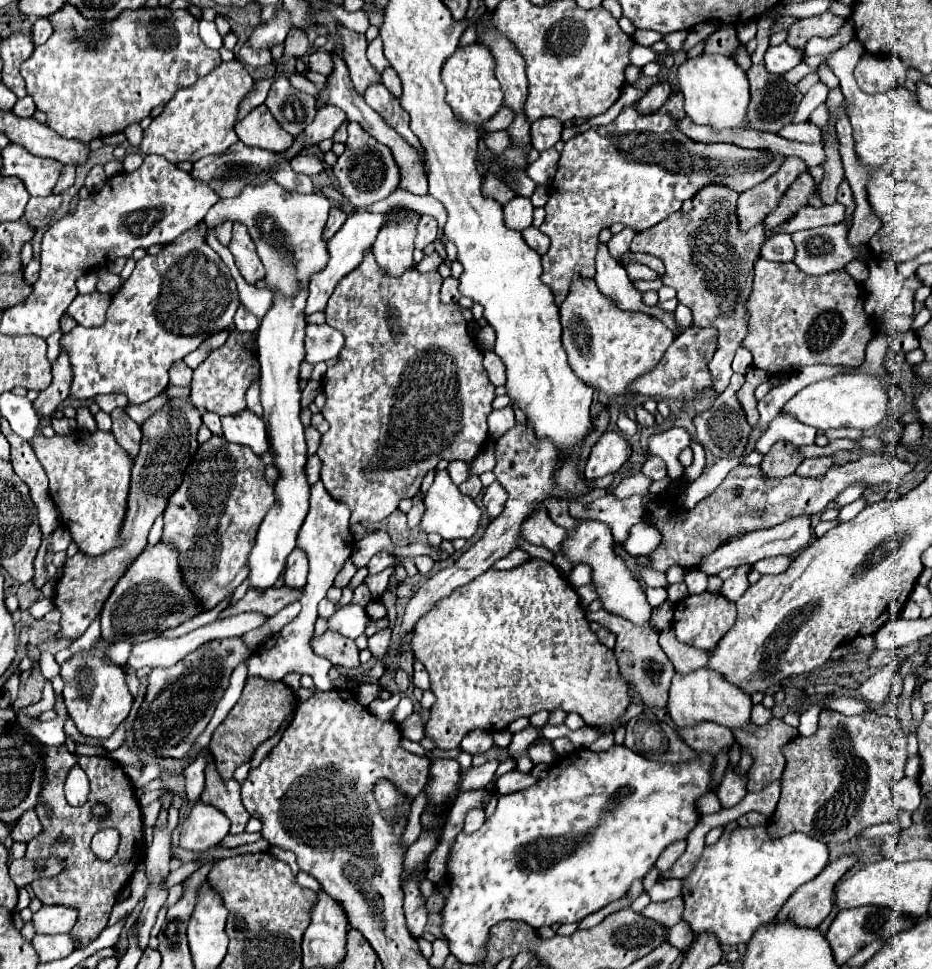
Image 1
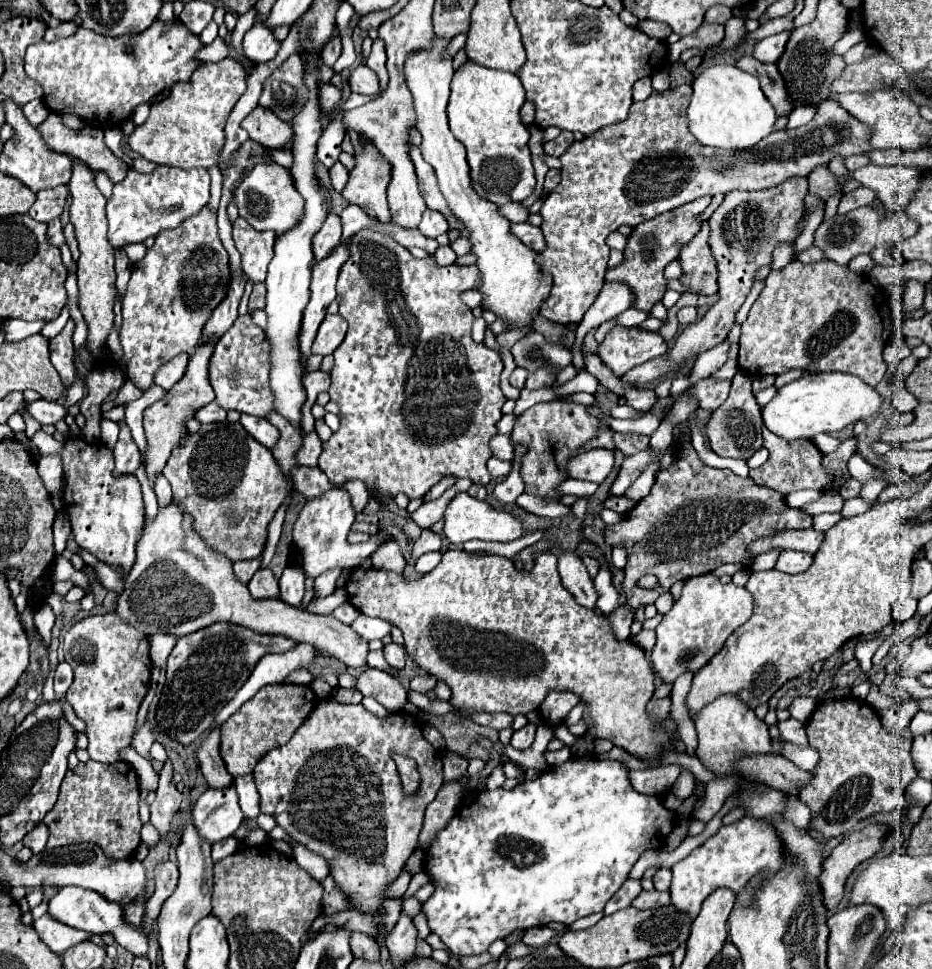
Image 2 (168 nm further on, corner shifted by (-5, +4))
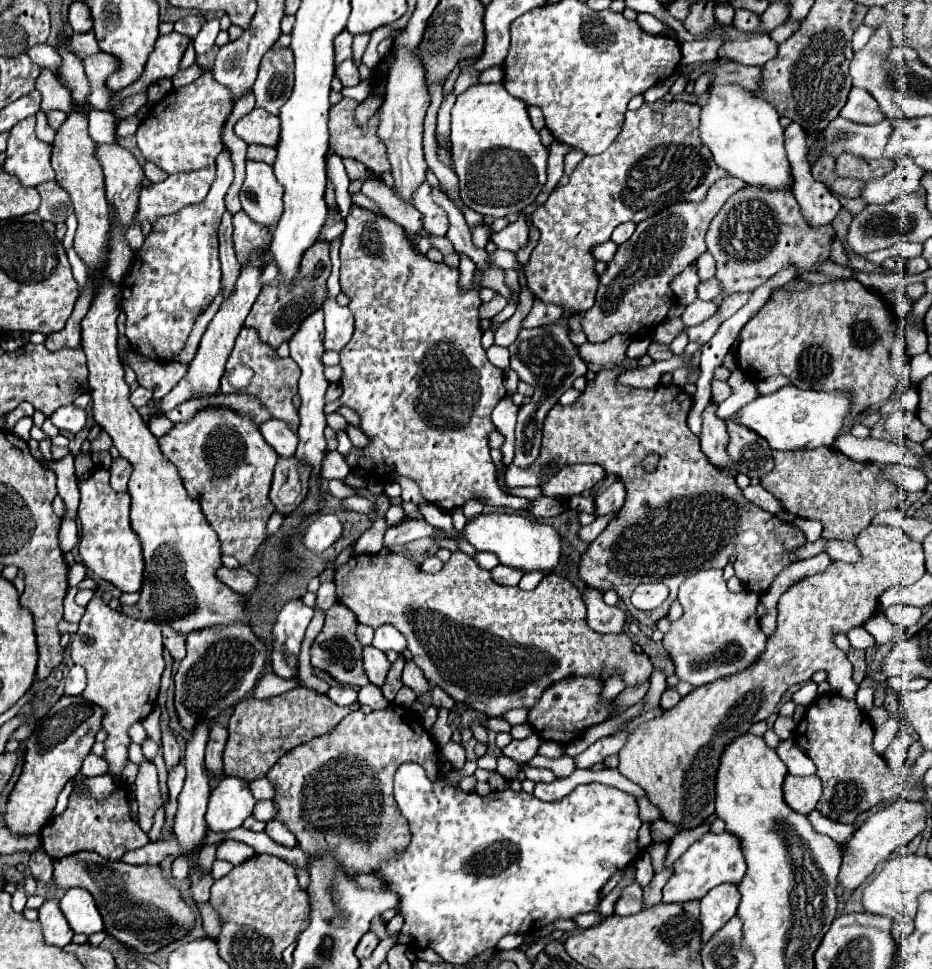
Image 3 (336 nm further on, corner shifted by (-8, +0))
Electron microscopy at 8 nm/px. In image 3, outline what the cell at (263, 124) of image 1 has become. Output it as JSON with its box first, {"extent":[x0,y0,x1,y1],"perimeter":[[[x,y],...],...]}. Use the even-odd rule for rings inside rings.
{"extent":[235,109,281,147],"perimeter":[[[253,109],[249,115],[237,121],[235,135],[241,137],[247,145],[259,143],[259,145],[275,147],[281,137],[281,125],[275,115],[269,115],[269,111]]]}

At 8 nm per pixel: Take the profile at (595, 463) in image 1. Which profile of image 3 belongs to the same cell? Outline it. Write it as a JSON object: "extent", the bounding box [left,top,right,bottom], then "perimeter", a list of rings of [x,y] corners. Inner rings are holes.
{"extent":[541,463,605,499],"perimeter":[[[581,463],[563,467],[555,477],[541,483],[543,495],[567,499],[583,493],[585,489],[593,489],[601,479],[605,479],[605,469],[597,463]]]}

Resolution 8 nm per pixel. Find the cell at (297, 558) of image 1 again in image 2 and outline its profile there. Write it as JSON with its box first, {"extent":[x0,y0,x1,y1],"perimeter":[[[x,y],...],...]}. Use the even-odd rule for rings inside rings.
{"extent":[280,567,304,607],"perimeter":[[[286,567],[280,577],[280,599],[292,607],[302,605],[304,597],[304,571],[300,567]]]}

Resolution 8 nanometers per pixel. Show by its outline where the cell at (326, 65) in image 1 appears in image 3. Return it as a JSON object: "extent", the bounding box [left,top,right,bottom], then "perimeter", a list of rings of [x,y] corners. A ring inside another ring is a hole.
{"extent":[335,31,353,65],"perimeter":[[[341,31],[335,39],[335,65],[353,57],[351,45],[353,45],[353,35],[349,31]]]}

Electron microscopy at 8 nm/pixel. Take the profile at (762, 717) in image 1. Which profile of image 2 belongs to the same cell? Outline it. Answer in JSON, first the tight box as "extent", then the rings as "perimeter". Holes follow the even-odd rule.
{"extent":[770,725,820,771],"perimeter":[[[776,725],[770,727],[770,737],[772,737],[772,739],[778,739],[778,741],[782,743],[782,753],[780,753],[780,755],[786,757],[788,761],[792,761],[796,767],[800,767],[800,769],[804,769],[804,771],[812,771],[812,769],[816,767],[820,755],[818,755],[818,751],[816,751],[814,747],[810,747],[810,745],[798,747],[798,745],[788,743],[786,739],[780,737]]]}

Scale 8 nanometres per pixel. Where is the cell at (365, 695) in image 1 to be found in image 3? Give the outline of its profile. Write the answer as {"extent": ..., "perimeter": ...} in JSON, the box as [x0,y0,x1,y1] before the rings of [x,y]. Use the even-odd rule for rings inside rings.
{"extent":[223,687,357,781],"perimeter":[[[297,687],[293,691],[269,699],[243,699],[235,707],[235,713],[231,715],[227,727],[229,739],[223,751],[225,775],[233,775],[247,781],[261,779],[283,753],[301,743],[307,743],[317,735],[329,733],[329,729],[333,729],[341,721],[341,717],[357,709],[357,703],[341,707],[333,703],[327,695],[321,695],[305,687]]]}

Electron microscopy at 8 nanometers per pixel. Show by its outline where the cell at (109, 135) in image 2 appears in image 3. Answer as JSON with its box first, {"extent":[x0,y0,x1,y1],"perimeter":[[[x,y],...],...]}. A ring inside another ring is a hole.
{"extent":[89,111,117,143],"perimeter":[[[89,111],[89,135],[95,143],[117,143],[117,119],[111,111]]]}

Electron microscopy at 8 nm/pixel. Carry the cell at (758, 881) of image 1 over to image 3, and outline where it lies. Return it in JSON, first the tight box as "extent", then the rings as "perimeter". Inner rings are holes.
{"extent":[663,833,747,903],"perimeter":[[[705,833],[699,841],[695,841],[675,863],[673,875],[663,887],[663,901],[665,903],[687,903],[695,899],[703,899],[709,889],[721,883],[739,885],[747,873],[747,861],[741,849],[741,839],[733,833]]]}

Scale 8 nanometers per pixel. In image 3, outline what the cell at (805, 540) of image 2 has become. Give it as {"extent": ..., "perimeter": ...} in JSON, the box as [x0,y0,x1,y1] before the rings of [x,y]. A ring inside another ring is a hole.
{"extent":[825,541,857,561],"perimeter":[[[827,541],[825,543],[825,553],[833,559],[833,561],[857,561],[857,547],[853,547],[853,543],[849,541]]]}

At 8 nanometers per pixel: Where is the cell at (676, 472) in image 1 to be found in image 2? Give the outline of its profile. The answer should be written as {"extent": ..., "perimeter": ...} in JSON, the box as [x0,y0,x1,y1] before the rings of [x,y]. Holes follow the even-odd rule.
{"extent":[608,449,654,497],"perimeter":[[[644,449],[644,451],[636,453],[636,455],[632,455],[632,457],[626,457],[624,463],[622,463],[622,467],[620,467],[620,471],[618,471],[618,477],[616,477],[616,481],[612,483],[612,487],[610,487],[608,493],[610,493],[612,497],[624,495],[624,491],[638,479],[638,475],[642,473],[642,469],[644,469],[652,459],[654,459],[654,457],[652,457],[650,449]]]}

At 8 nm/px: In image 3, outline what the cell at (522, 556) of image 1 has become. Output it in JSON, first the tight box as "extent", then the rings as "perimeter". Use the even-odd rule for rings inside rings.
{"extent":[491,565,523,585],"perimeter":[[[497,565],[493,571],[491,571],[493,579],[497,583],[503,583],[503,585],[519,585],[521,577],[523,577],[523,571],[521,569],[515,569],[515,567],[507,567],[507,565]]]}

